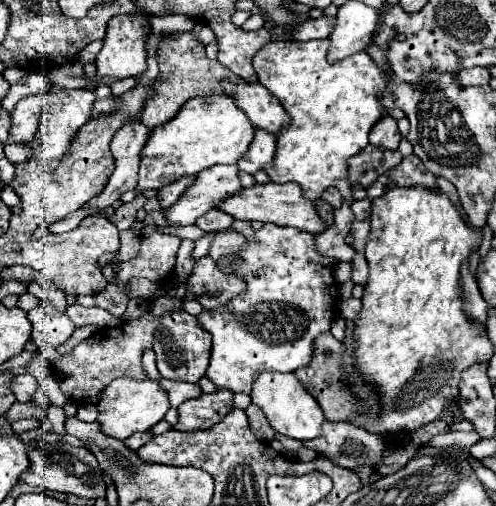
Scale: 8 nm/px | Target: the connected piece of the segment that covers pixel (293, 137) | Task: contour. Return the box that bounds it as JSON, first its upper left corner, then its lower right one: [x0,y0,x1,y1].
[253,39,387,201]

